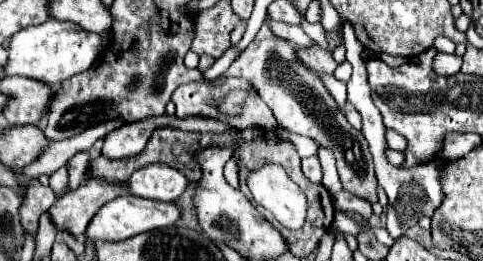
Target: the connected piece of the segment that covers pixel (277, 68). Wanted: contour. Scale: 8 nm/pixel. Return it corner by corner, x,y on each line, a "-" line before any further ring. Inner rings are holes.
269,17
265,19
253,43
241,51
241,55
231,63
231,67
223,75
209,81
209,85
221,87
229,77
247,79
255,87
259,97
269,105
279,127
297,135
301,133
305,137
311,137
315,143
319,143
319,147
331,149
337,159
337,171
343,181
343,189
367,199
369,203
377,201
377,177
373,171
373,159
365,137
361,135
361,131
349,125
345,113
339,109
323,81
317,79
317,75
303,65
303,61
297,57
295,45
287,39
277,37
269,29

